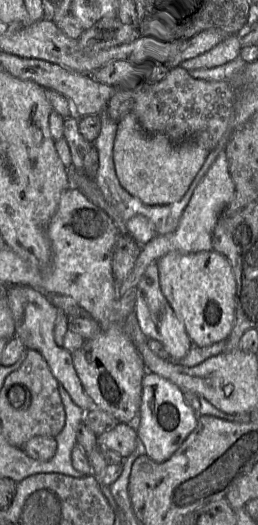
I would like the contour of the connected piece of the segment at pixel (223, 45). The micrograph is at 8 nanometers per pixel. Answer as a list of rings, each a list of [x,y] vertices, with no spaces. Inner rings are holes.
[[[240,35],[228,36],[209,51],[178,62],[176,65],[186,71],[213,68],[238,58],[240,49]]]

